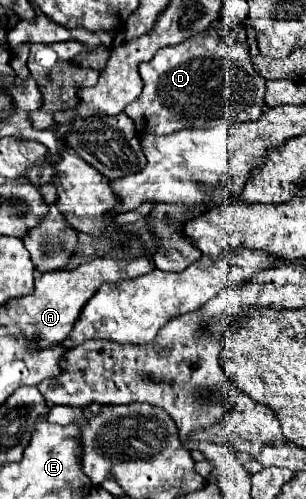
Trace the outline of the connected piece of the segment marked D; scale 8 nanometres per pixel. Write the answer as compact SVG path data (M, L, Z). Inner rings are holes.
M218 18L210 28L194 34L178 46L166 46L158 50L150 62L138 66L138 72L144 82L144 90L134 100L134 104L128 104L124 110L134 120L138 132L172 134L184 128L212 128L232 122L250 122L260 118L260 114L264 112L266 80L256 72L250 62L244 26L228 18Z

